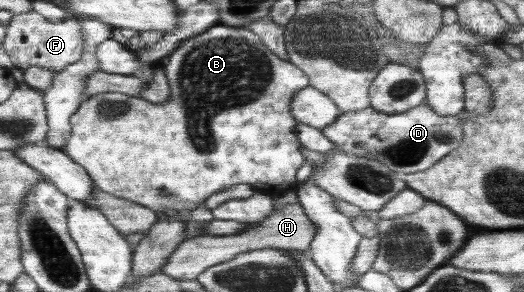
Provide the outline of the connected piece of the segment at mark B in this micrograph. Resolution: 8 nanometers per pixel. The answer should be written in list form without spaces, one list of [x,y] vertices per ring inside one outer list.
[[[217,22],[214,26],[206,29],[198,36],[190,38],[180,43],[170,54],[169,62],[164,67],[166,80],[170,86],[170,99],[162,104],[154,104],[140,98],[139,96],[130,96],[120,92],[100,92],[82,102],[76,109],[76,112],[70,116],[71,136],[64,144],[62,150],[76,164],[80,164],[87,176],[91,178],[94,186],[103,192],[117,196],[117,198],[140,204],[150,208],[154,212],[163,212],[164,209],[172,209],[182,213],[195,210],[198,206],[206,202],[209,196],[214,195],[221,189],[232,187],[238,184],[248,184],[252,188],[256,186],[283,186],[293,189],[295,187],[296,174],[298,168],[305,164],[305,156],[300,151],[302,143],[298,141],[296,117],[292,115],[292,98],[300,90],[308,86],[308,77],[292,62],[278,58],[268,47],[262,43],[260,37],[252,32],[248,26],[232,27]]]

